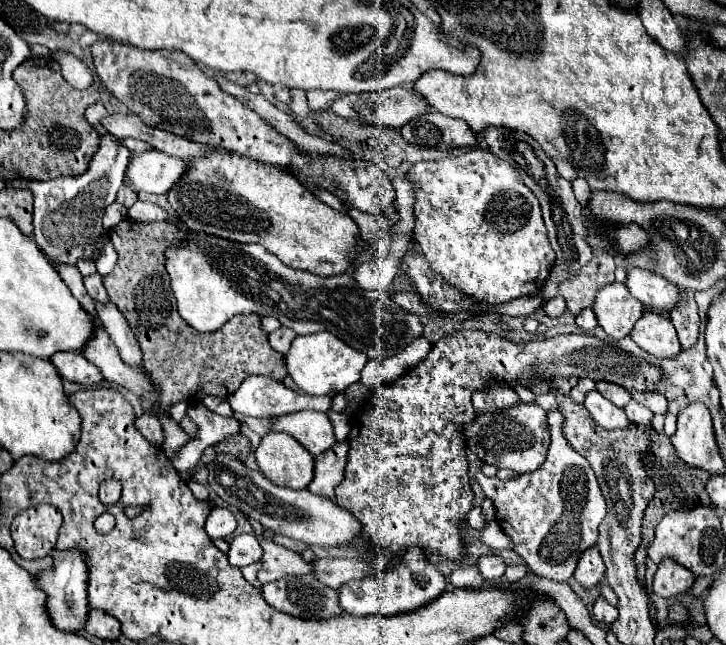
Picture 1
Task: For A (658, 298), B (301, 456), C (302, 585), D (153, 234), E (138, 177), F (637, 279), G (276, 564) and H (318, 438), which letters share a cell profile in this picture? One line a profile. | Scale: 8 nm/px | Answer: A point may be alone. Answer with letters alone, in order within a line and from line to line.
A F
B
C
D
E
G
H

